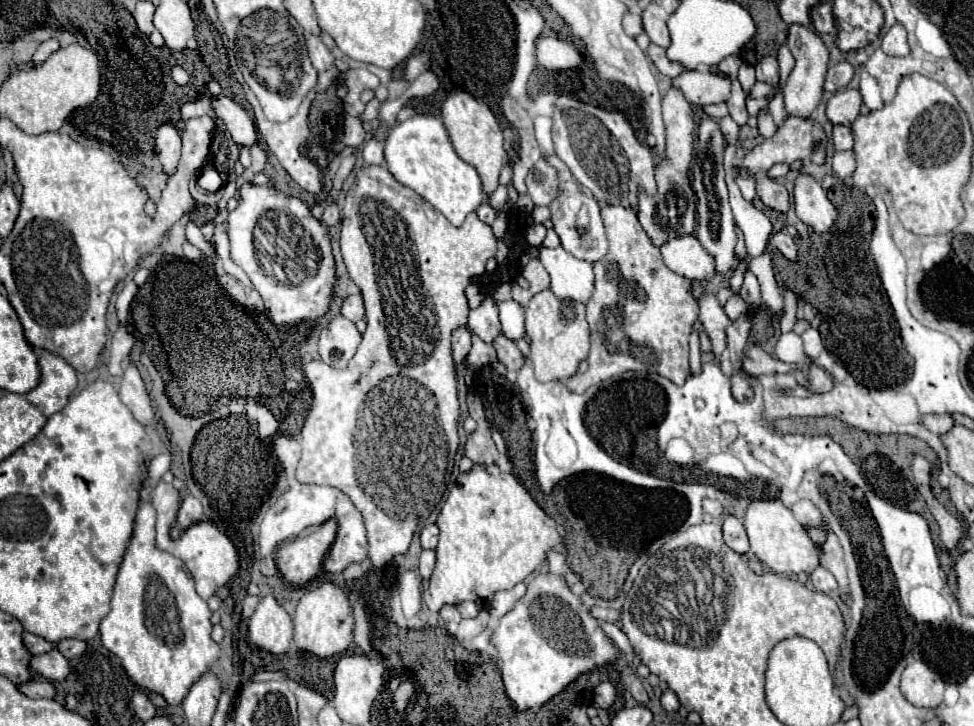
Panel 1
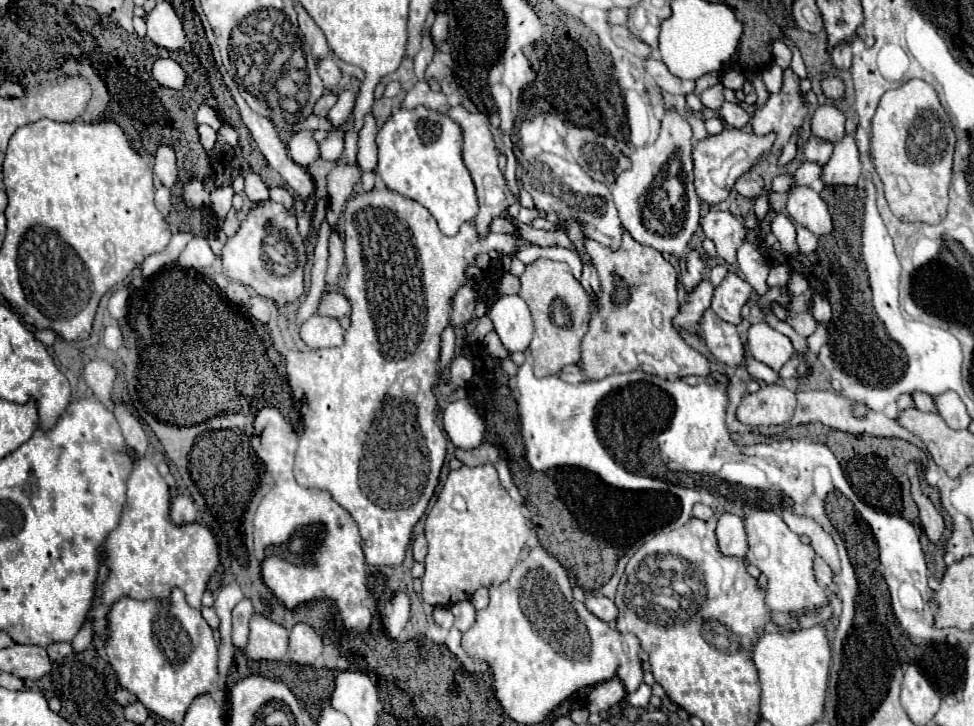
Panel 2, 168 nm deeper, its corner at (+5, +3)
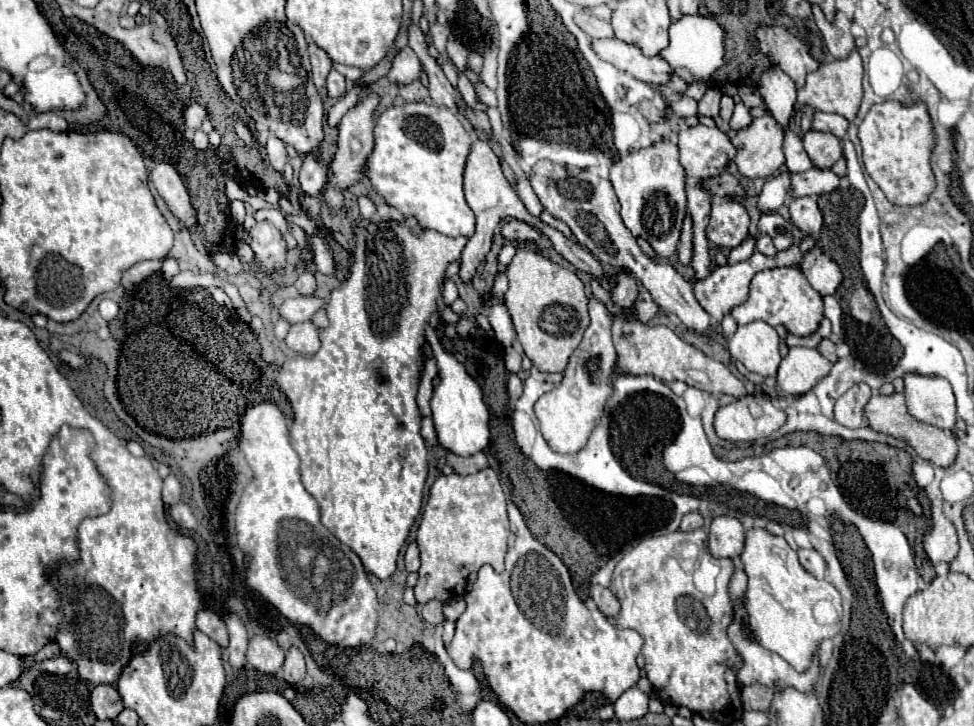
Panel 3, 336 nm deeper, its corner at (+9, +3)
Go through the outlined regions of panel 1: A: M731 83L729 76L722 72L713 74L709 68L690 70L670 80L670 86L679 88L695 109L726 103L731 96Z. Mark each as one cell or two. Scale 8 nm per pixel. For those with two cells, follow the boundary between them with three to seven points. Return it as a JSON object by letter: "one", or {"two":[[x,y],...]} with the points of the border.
{"A":"one"}

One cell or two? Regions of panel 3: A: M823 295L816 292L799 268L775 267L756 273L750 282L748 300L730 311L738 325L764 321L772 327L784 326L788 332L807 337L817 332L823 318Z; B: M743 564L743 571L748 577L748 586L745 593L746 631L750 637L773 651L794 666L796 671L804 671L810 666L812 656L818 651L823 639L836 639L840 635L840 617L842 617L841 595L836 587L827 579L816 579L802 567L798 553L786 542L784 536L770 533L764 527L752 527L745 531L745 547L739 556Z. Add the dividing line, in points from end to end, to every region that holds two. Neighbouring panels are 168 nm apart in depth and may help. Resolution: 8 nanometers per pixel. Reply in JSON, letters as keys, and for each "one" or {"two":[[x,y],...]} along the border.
{"A":"one","B":"one"}

